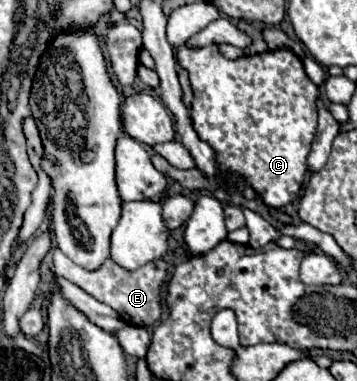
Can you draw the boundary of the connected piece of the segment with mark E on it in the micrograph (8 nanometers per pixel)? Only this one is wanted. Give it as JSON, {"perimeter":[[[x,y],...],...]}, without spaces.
{"perimeter":[[[58,248],[54,250],[54,274],[60,274],[64,278],[68,278],[70,282],[74,282],[76,286],[80,286],[84,292],[88,292],[90,296],[94,296],[96,300],[108,304],[110,308],[114,308],[118,312],[118,316],[126,322],[126,324],[134,324],[134,326],[154,326],[160,316],[162,316],[162,298],[160,298],[160,288],[166,282],[166,274],[168,274],[168,264],[160,258],[160,260],[152,260],[148,264],[144,264],[140,270],[124,270],[120,266],[116,266],[116,262],[112,262],[110,258],[104,262],[104,266],[100,266],[100,270],[84,270],[80,266],[76,266],[68,256],[64,256]]]}

